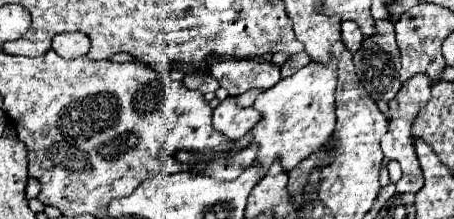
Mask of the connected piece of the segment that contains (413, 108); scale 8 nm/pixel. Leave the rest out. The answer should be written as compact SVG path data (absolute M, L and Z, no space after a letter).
M421 73L421 75L411 77L407 83L403 83L399 93L387 103L389 105L389 131L381 139L381 149L383 149L385 157L399 161L399 165L403 169L403 177L397 181L397 193L417 193L417 189L421 189L421 185L423 185L419 161L417 161L417 155L413 149L411 123L417 117L419 109L425 105L425 101L429 101L429 91L431 91L431 79Z

